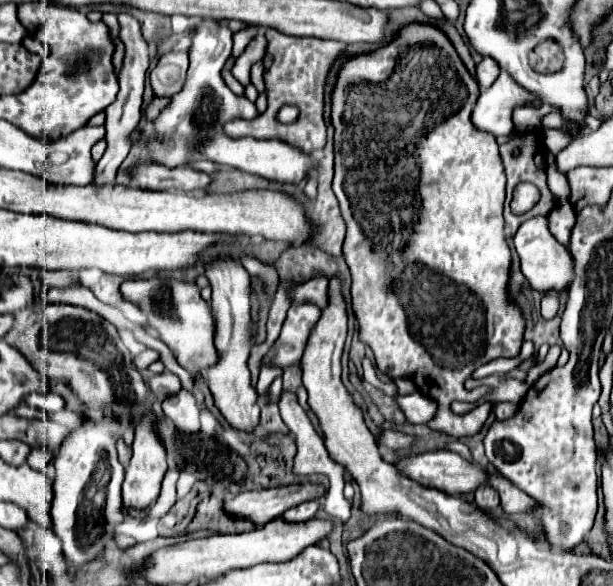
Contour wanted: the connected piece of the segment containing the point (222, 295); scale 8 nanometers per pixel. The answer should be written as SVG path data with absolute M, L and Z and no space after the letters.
M219 260L207 268L207 278L213 288L211 312L215 318L215 348L217 362L207 368L207 382L215 398L215 406L221 410L225 420L239 430L253 430L259 422L257 390L251 386L251 372L247 366L249 350L253 346L253 320L251 320L251 276L237 260Z

